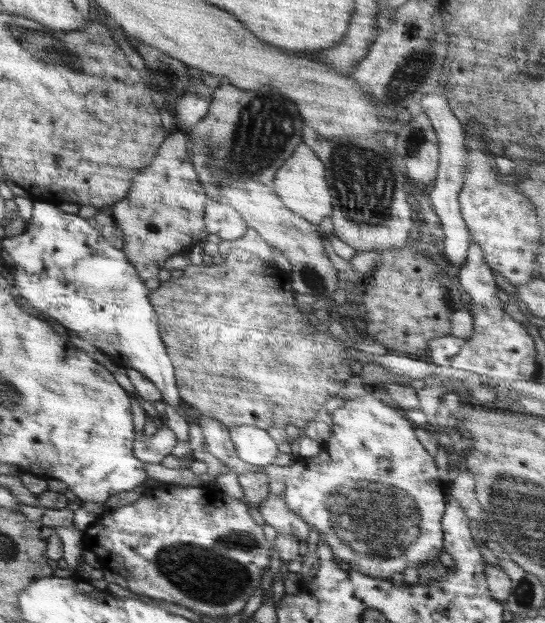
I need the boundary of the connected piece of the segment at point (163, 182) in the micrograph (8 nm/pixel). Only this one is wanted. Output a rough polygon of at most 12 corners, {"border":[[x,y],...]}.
{"border":[[176,128],[112,206],[146,287],[210,235]]}

